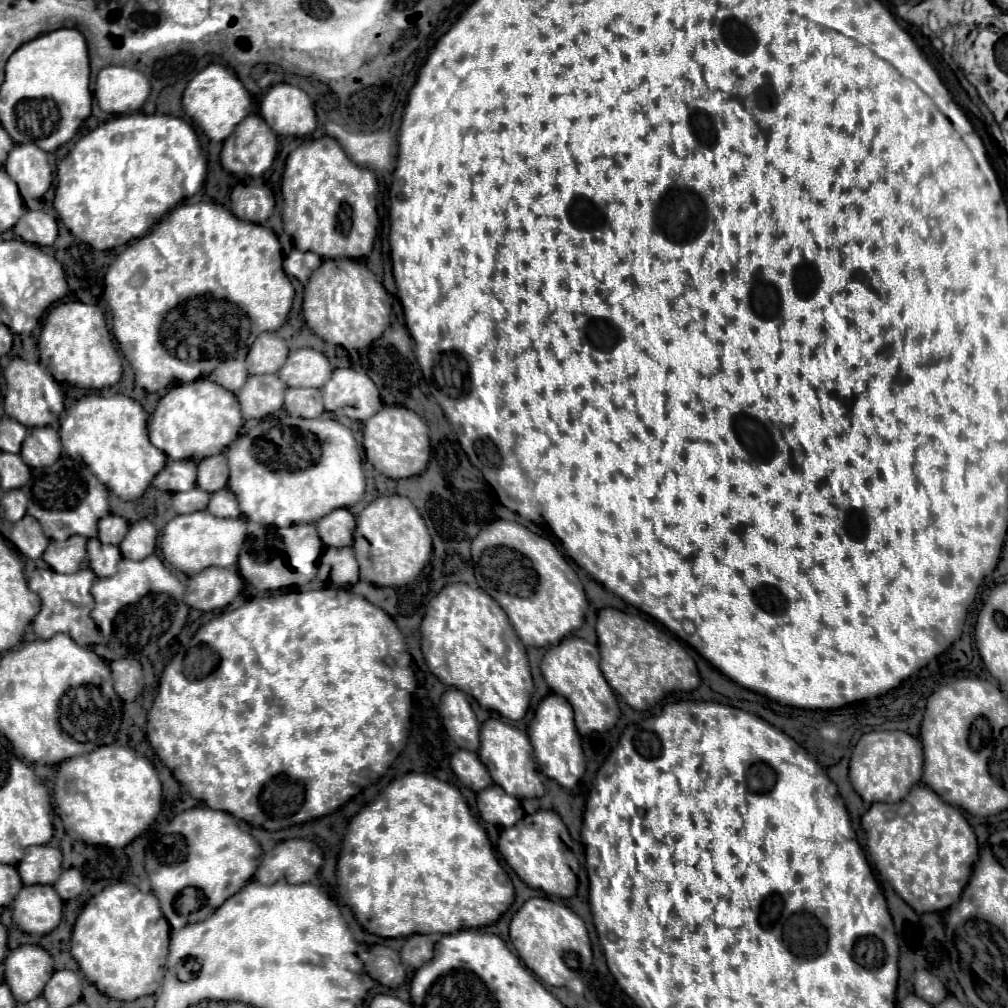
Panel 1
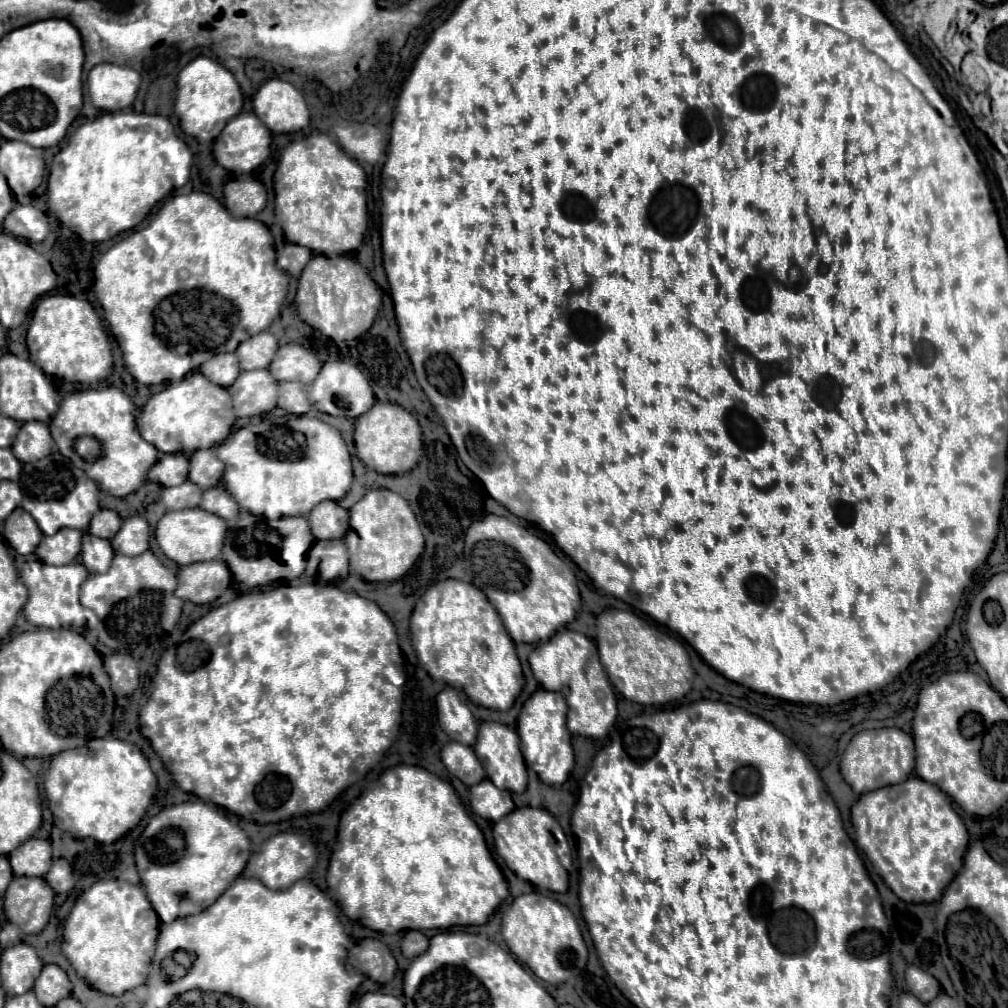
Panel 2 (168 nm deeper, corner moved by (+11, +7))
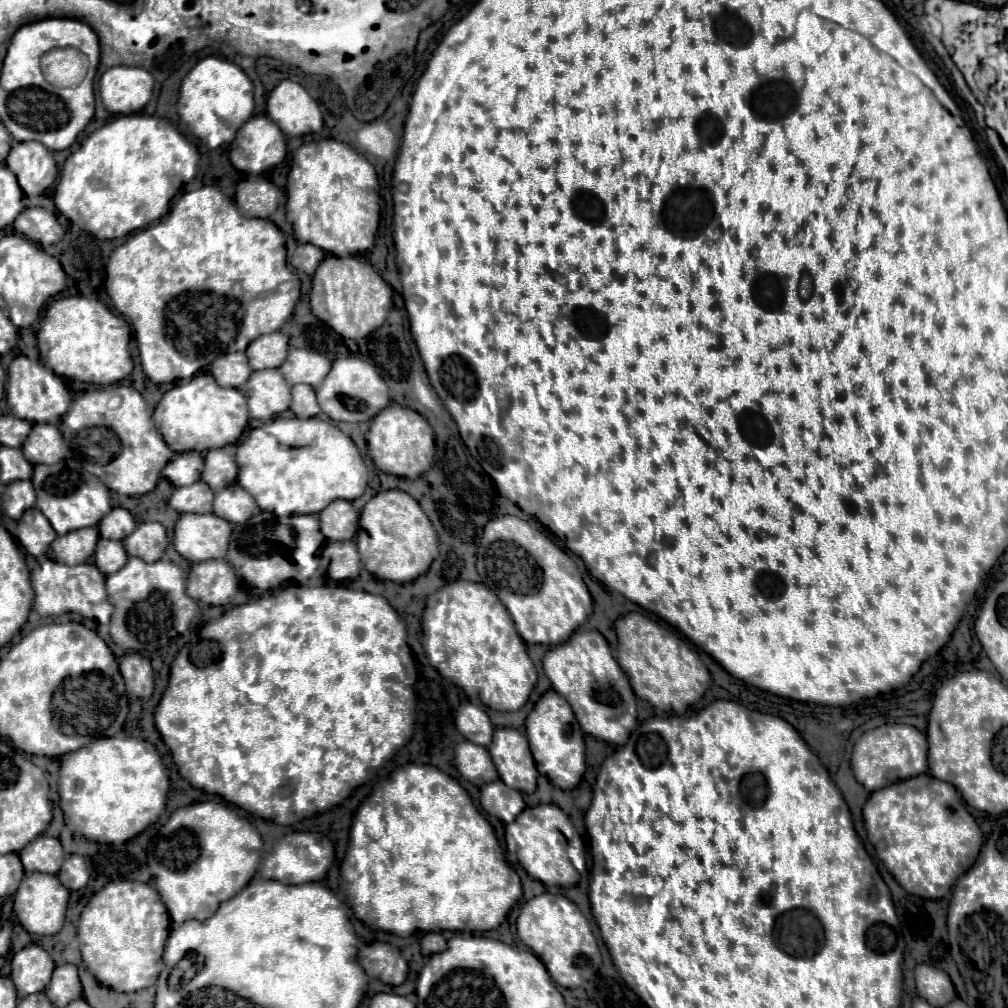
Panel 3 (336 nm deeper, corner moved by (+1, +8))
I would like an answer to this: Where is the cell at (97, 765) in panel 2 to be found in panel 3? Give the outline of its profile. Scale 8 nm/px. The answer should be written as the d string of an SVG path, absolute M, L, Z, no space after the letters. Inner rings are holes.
M95 738L81 750L60 757L59 796L65 824L87 840L125 844L161 816L167 792L167 768L155 746L143 738Z

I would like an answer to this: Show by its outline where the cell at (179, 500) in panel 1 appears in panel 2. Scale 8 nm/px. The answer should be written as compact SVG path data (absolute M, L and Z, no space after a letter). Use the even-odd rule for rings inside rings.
M185 481L173 489L163 489L161 501L167 509L187 509L187 507L197 507L201 501L203 491L193 485L191 481Z

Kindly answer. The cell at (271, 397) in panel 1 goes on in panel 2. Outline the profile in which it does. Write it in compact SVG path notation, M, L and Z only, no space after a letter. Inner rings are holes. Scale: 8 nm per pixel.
M255 369L241 371L241 377L237 377L237 381L227 391L233 399L235 415L253 417L275 409L279 385L273 381L267 369Z

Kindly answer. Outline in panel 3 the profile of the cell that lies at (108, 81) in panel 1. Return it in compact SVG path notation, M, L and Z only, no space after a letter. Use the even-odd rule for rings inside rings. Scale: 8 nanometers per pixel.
M113 66L99 80L99 92L111 114L135 114L151 98L153 76L143 68Z

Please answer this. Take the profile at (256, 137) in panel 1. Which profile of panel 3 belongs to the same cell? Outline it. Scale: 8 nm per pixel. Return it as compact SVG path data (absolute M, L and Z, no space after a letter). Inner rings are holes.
M253 116L239 128L229 160L237 170L257 175L283 162L285 154L285 136L279 126L267 116Z

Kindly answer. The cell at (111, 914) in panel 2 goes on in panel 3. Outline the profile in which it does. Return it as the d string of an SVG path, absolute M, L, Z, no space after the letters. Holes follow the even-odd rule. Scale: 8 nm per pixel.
M109 882L83 908L77 940L87 970L117 992L137 992L157 982L163 968L161 956L169 936L169 914L159 894L145 882Z

